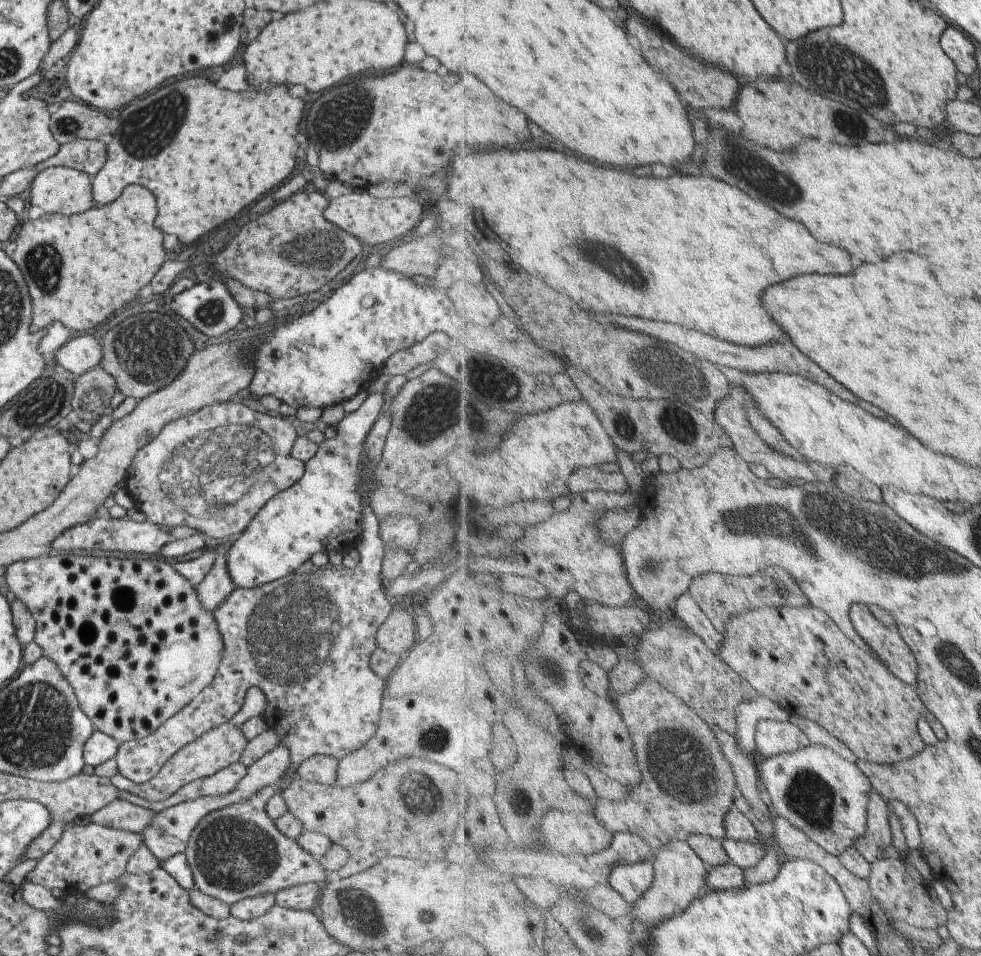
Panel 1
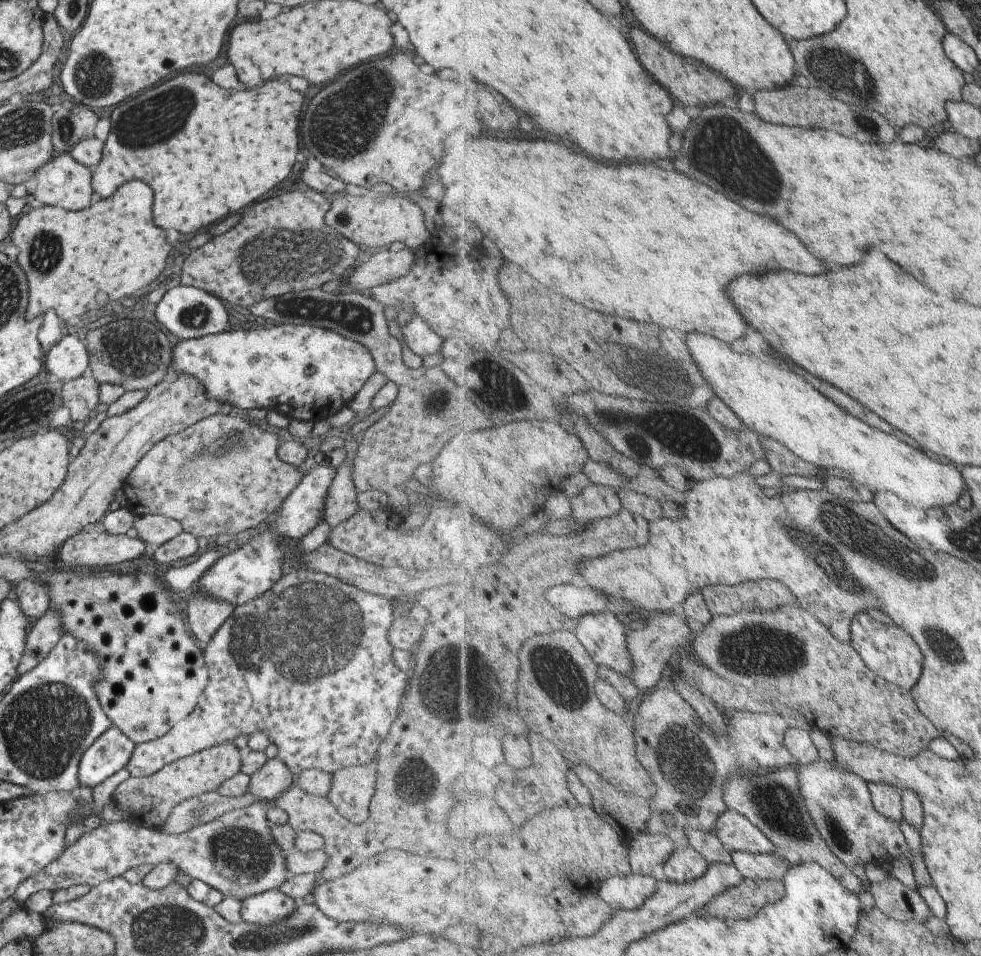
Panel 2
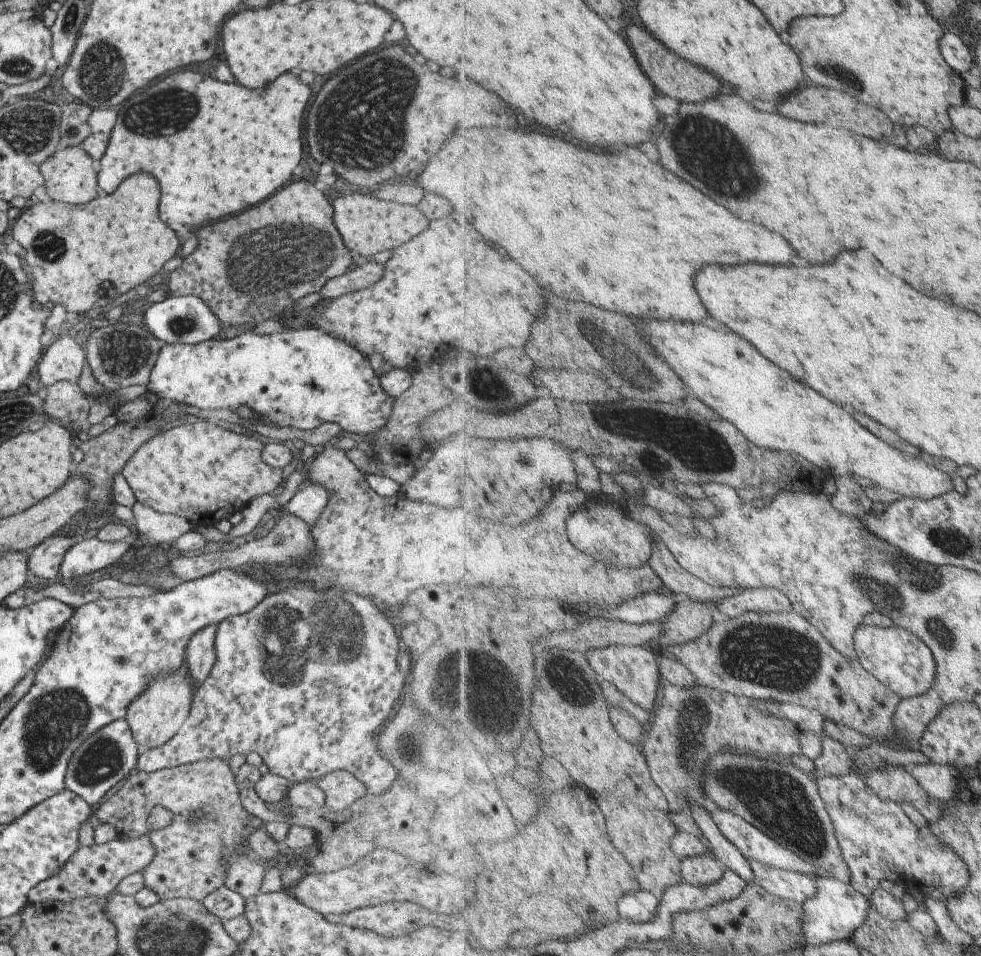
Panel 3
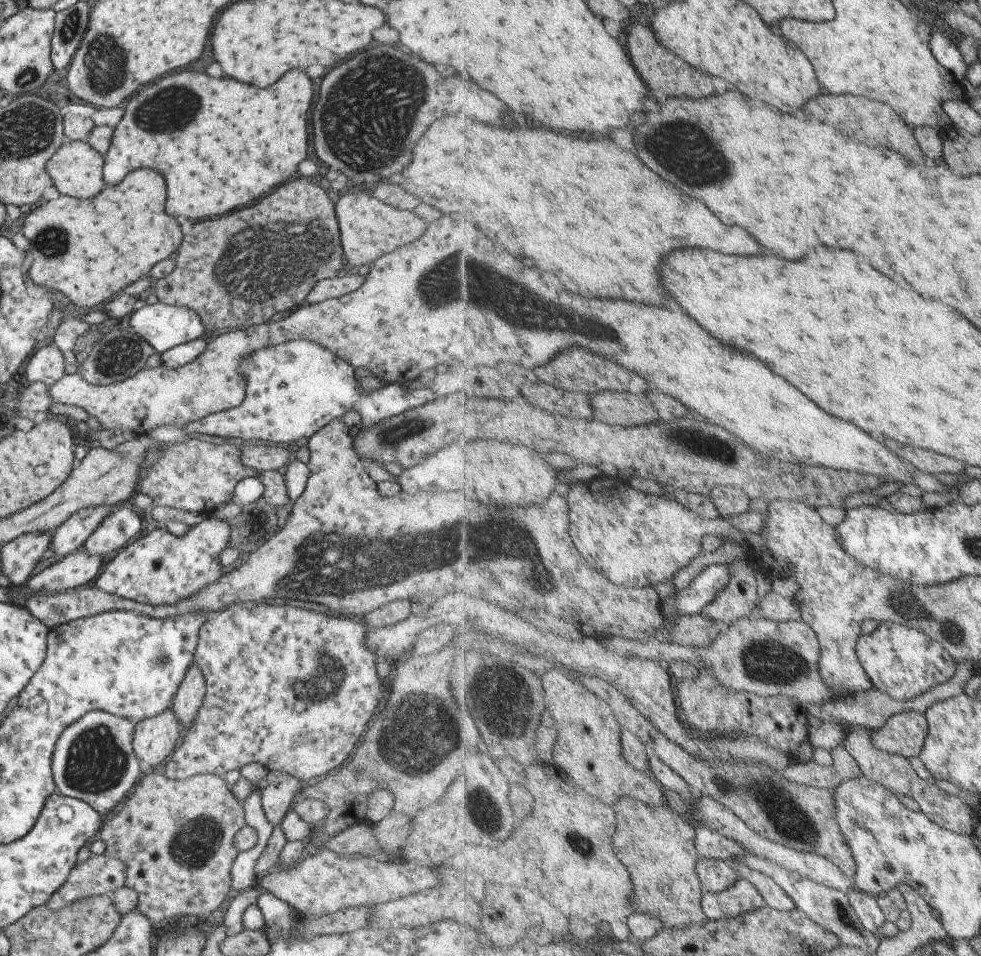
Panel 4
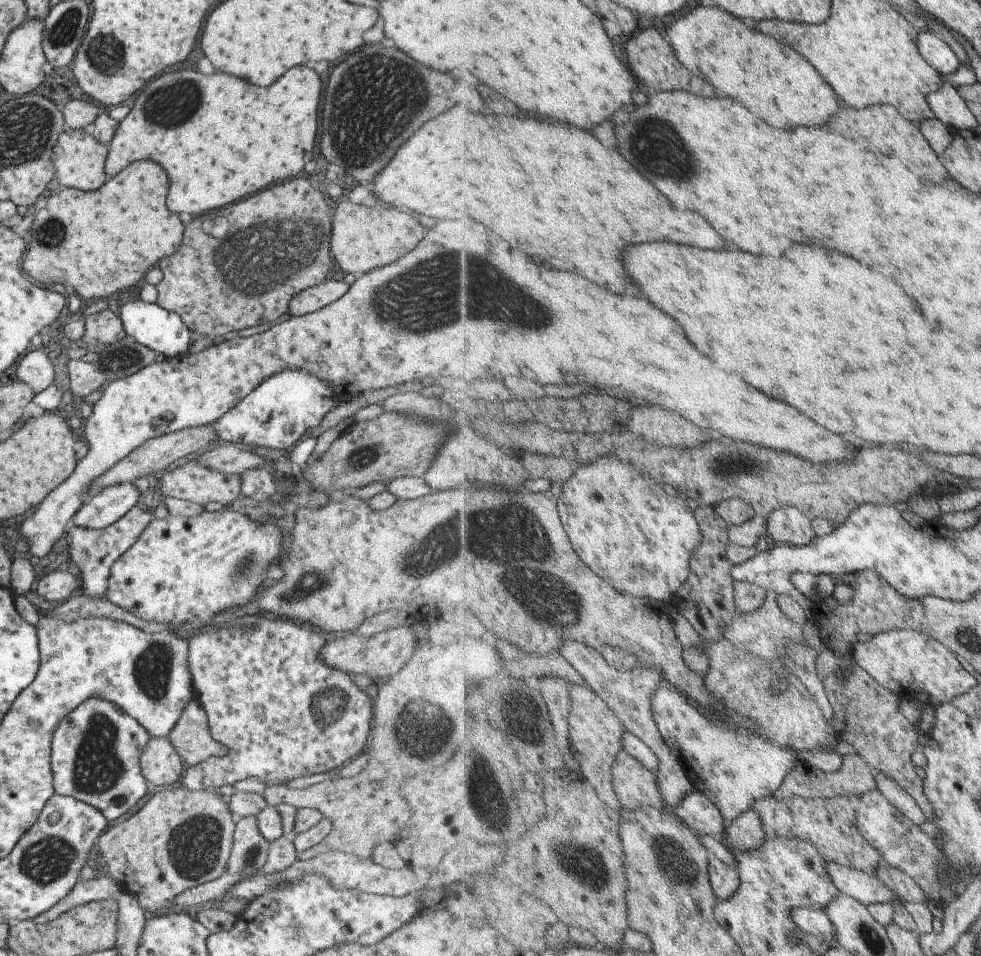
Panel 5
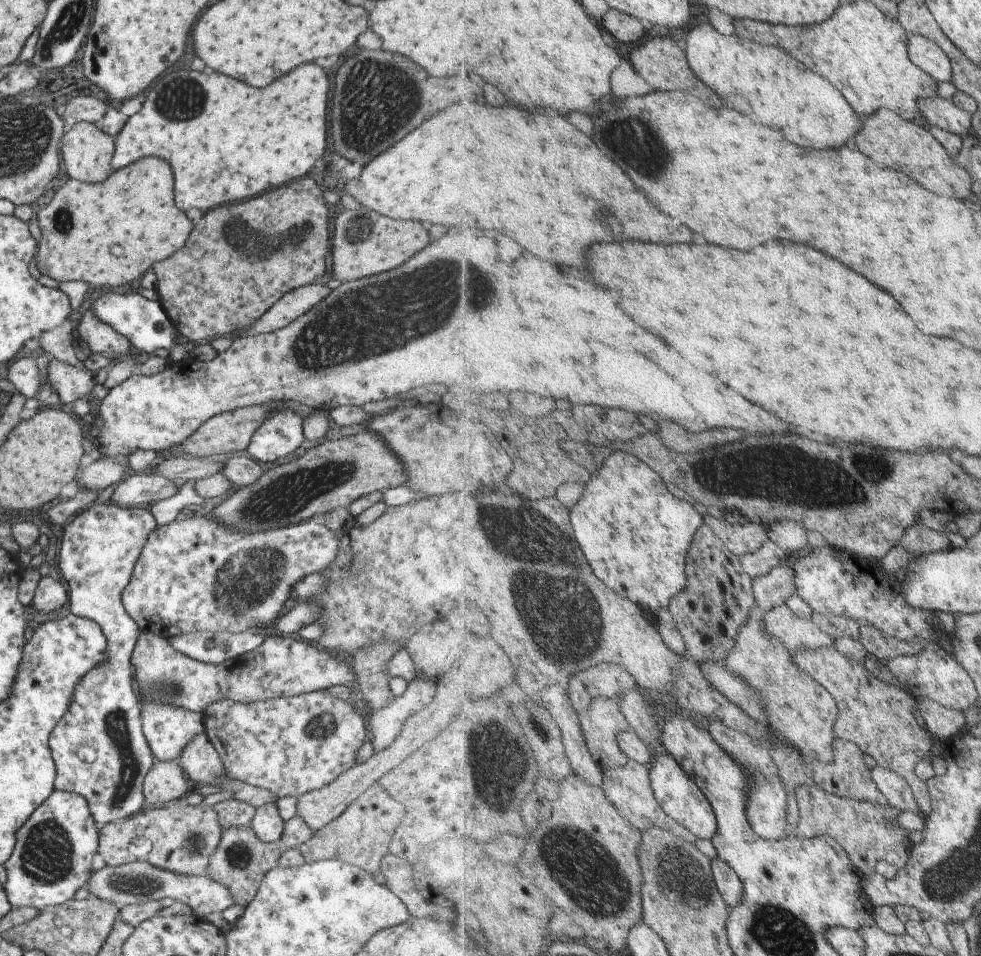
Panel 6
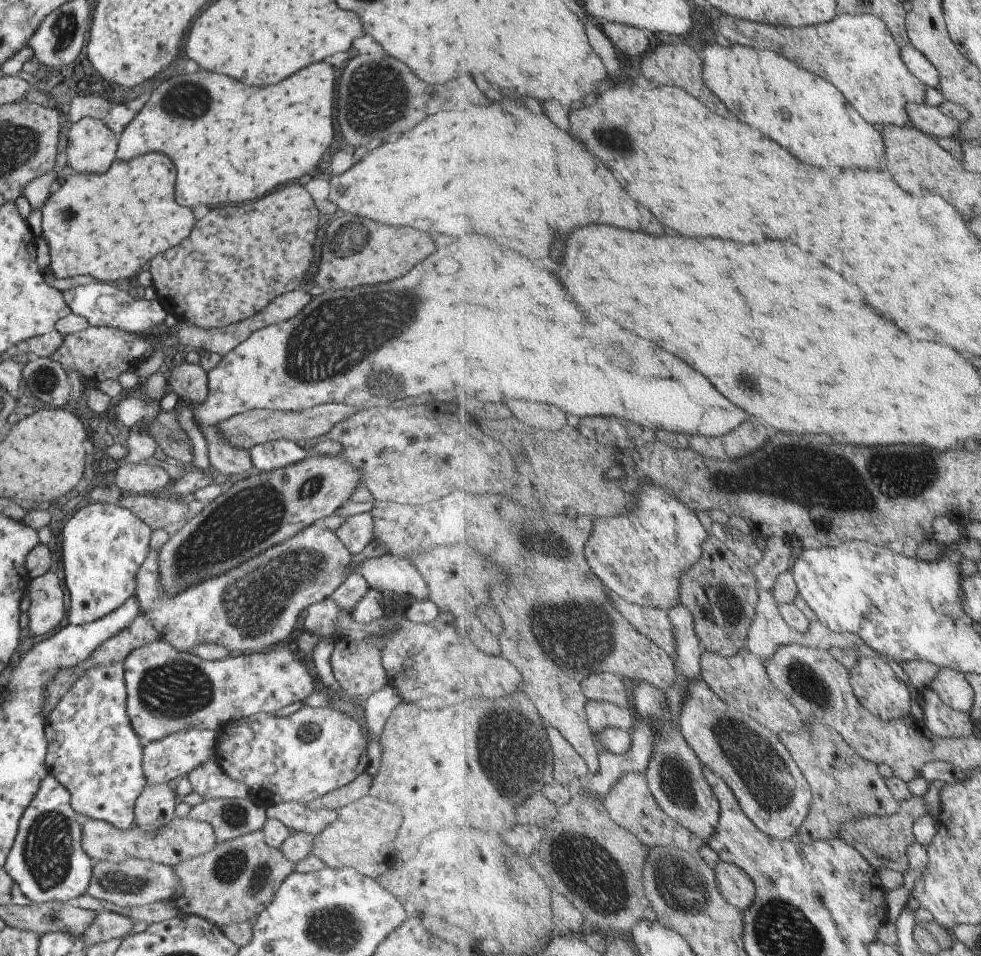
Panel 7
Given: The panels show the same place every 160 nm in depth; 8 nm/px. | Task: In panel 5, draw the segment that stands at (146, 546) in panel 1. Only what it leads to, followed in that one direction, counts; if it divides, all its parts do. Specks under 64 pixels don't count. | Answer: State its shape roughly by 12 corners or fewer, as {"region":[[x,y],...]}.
{"region":[[73,570],[45,574],[37,594],[49,602],[65,601],[77,588]]}

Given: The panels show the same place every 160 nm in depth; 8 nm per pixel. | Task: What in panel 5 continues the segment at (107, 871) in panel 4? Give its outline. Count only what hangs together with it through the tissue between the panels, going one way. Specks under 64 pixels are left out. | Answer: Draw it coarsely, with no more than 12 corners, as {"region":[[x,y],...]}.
{"region":[[105,872],[77,881],[63,898],[31,920],[46,924],[70,908],[115,898],[119,886]]}

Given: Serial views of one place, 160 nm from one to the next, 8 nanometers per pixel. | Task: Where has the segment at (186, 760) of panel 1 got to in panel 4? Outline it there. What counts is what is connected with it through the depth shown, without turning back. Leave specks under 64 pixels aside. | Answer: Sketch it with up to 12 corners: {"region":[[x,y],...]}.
{"region":[[222,777],[141,778],[96,838],[154,929],[230,894]]}

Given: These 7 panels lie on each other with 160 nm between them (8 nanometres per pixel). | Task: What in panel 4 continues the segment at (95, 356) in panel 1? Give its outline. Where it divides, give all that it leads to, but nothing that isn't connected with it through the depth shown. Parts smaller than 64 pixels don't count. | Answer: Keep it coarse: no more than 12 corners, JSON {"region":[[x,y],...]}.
{"region":[[53,344],[25,361],[26,380],[50,387],[62,378],[62,352]]}

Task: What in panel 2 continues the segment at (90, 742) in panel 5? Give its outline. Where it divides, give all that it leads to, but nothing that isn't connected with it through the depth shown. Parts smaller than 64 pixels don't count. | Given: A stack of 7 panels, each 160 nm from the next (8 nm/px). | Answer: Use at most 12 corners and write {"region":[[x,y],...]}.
{"region":[[110,726],[83,752],[79,785],[92,789],[124,768],[134,746]]}

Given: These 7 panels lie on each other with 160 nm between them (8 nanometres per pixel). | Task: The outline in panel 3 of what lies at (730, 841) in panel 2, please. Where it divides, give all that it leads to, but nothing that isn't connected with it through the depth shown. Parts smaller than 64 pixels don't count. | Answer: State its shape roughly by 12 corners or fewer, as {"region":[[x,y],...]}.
{"region":[[708,805],[721,832],[750,860],[811,876],[824,872],[741,816]]}

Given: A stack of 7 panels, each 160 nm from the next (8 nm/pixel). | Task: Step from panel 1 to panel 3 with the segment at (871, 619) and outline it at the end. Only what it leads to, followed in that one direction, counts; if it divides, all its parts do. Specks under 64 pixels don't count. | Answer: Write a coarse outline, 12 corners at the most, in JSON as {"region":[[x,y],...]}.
{"region":[[861,624],[860,663],[903,700],[932,689],[932,648],[902,627]]}

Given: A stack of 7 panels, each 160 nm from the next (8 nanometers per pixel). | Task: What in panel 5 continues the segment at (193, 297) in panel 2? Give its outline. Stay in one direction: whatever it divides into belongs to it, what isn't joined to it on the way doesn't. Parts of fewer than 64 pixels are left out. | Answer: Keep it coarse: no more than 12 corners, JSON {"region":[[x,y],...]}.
{"region":[[139,298],[115,310],[126,336],[167,359],[188,354],[178,314]]}

